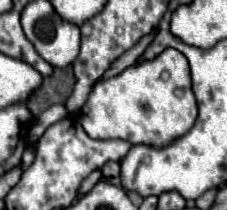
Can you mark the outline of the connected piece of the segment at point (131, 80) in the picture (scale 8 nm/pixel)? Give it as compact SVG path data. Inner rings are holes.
M166 48L158 58L132 64L118 76L96 84L80 108L78 118L90 138L120 138L130 144L148 144L154 148L168 146L186 134L198 118L186 56L174 48Z

